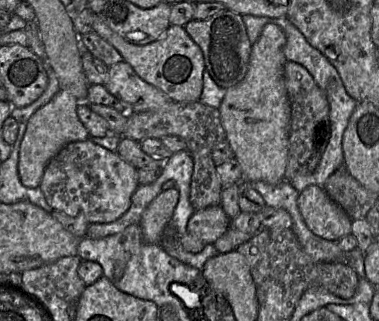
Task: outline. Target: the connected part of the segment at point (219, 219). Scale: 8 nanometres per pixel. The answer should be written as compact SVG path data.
M221 205L195 211L187 223L187 233L207 244L213 244L229 228L231 219Z

